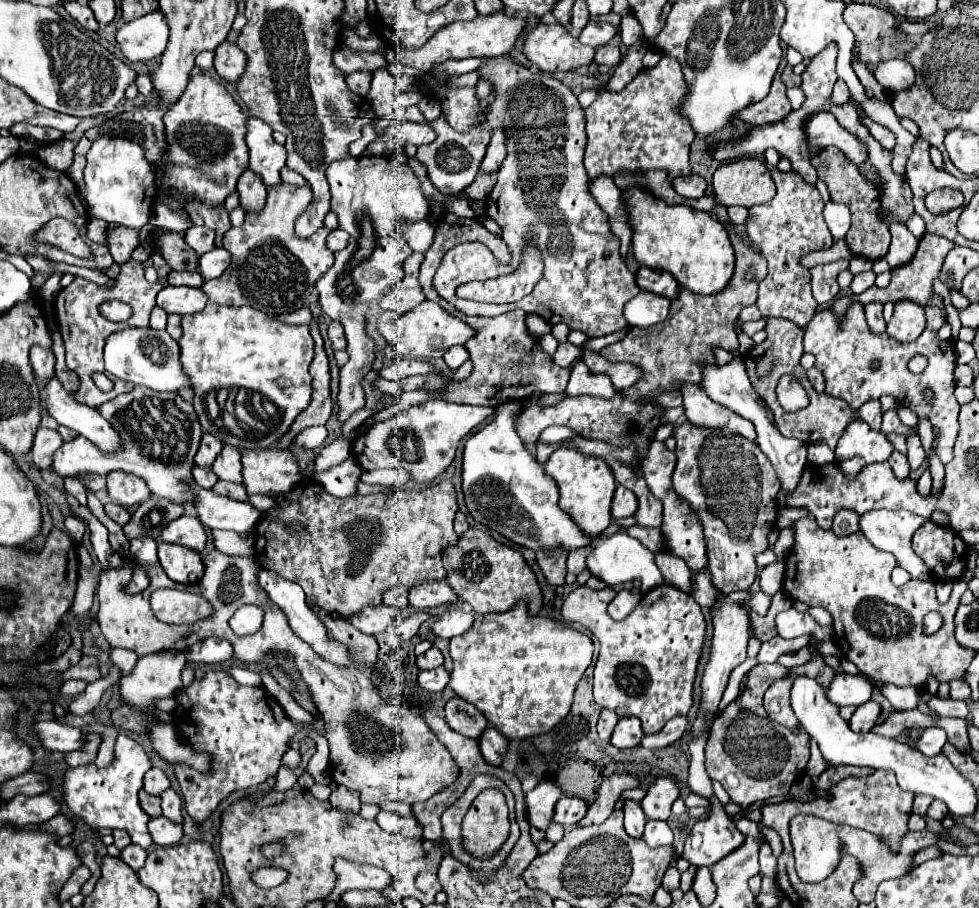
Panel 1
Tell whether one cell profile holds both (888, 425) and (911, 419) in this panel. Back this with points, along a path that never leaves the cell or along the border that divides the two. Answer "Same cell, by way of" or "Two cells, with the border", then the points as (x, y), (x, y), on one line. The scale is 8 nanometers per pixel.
Two cells, with the border (896, 409), (899, 419), (901, 420), (901, 423), (903, 423), (903, 425), (909, 426), (912, 430)

